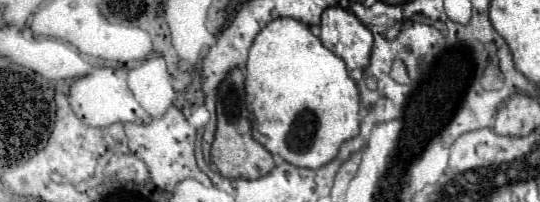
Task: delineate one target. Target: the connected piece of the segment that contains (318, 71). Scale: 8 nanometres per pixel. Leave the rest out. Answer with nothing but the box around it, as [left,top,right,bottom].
[245,18,361,168]

